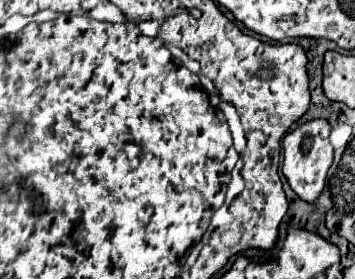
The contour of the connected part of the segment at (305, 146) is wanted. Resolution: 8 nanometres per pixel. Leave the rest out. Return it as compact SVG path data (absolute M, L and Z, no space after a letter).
M315 119L297 127L293 133L289 133L283 139L283 151L285 151L283 173L291 189L307 203L315 203L317 197L321 195L321 189L325 187L327 171L333 161L333 147L329 143L329 133L331 133L331 125L325 119Z

